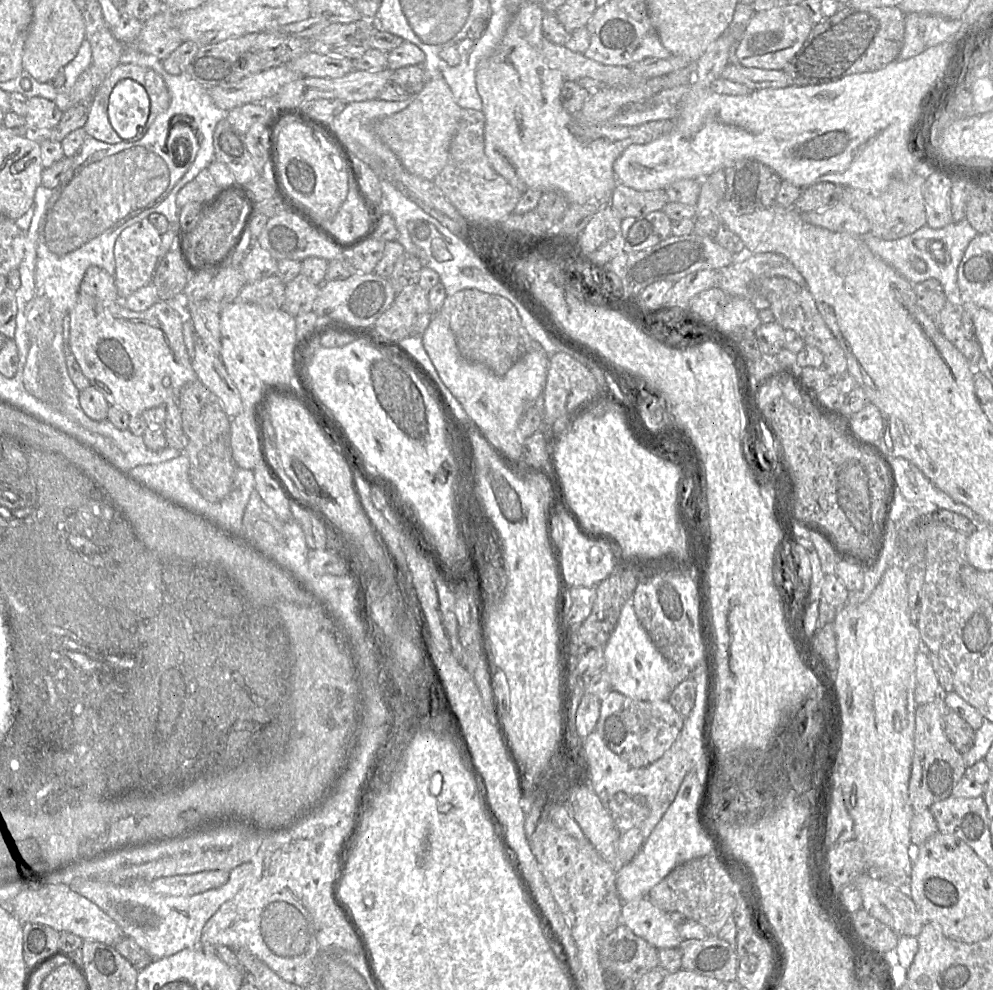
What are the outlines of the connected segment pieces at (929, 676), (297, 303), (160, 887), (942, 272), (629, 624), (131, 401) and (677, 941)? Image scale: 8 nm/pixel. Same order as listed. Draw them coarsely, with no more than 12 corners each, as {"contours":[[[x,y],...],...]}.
{"contours":[[[925,649],[915,659],[915,702],[926,704],[941,694]],[[300,273],[286,284],[282,309],[312,311],[319,285]],[[227,871],[158,878],[152,889],[192,896],[224,885]],[[963,219],[895,240],[858,236],[913,285],[962,303],[957,270],[977,231]],[[626,601],[604,646],[612,689],[668,700],[669,661]],[[79,292],[69,347],[129,416],[197,380],[186,310]],[[647,896],[623,902],[622,923],[657,949],[684,940]]]}

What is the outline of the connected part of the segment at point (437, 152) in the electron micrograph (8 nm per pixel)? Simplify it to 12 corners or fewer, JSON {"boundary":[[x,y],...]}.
{"boundary":[[443,78],[426,81],[375,133],[406,170],[434,180],[462,108]]}

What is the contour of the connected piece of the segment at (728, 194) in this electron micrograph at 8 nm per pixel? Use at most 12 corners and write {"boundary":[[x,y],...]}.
{"boundary":[[746,158],[722,171],[734,214],[776,204],[781,178]]}

